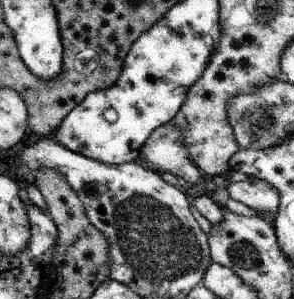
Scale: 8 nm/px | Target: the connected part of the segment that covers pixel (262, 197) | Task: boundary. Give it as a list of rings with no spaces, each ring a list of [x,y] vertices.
[[[252,178],[255,181],[231,183],[228,187],[229,196],[231,199],[257,210],[257,213],[272,216],[273,219],[269,219],[261,215],[262,218],[274,225],[274,217],[278,211],[278,194],[272,186],[268,185],[268,182]]]

